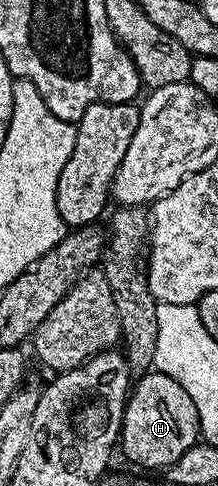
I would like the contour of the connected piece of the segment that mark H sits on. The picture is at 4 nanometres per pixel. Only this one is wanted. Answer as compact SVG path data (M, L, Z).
M151 370L133 381L126 398L126 409L122 414L120 452L142 468L165 470L175 464L194 444L199 443L196 402L188 398L188 390L168 378L168 374Z

